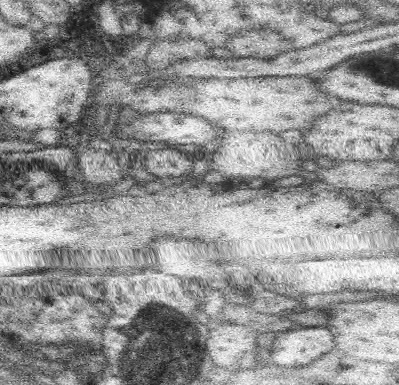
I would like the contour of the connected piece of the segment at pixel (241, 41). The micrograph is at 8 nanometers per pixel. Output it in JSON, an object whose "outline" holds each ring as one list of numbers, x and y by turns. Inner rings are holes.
{"outline":[[242,30,232,36,232,48,228,48,234,58,260,58,268,59,284,54,291,49,291,44,282,35,278,33,270,34,264,30,251,30,244,32]]}

